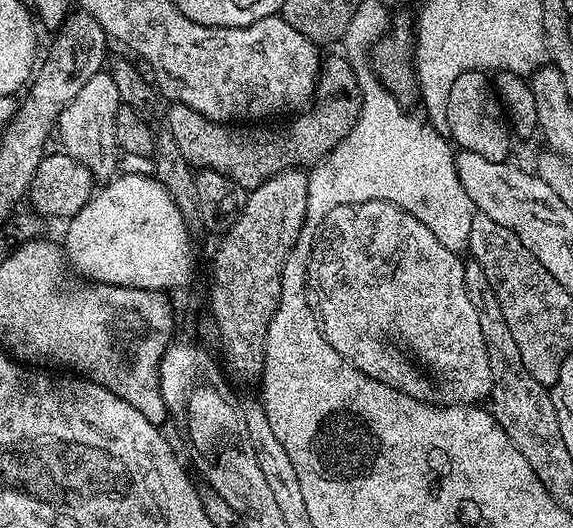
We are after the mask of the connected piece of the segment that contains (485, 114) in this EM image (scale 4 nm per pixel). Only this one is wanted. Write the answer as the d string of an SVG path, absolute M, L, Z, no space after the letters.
M468 72L455 78L451 94L447 94L448 135L460 151L479 154L479 158L500 164L510 159L511 129L505 110L497 98L494 81L487 77L485 72Z

